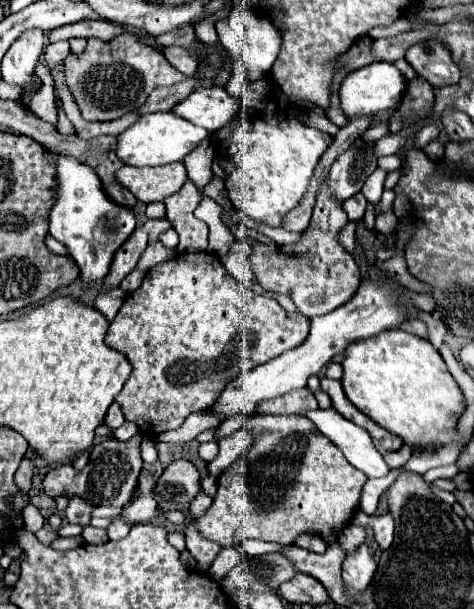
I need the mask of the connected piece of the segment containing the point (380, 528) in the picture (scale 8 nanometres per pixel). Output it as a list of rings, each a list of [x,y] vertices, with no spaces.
[[[361,510],[355,514],[357,518],[353,518],[353,524],[365,526],[365,528],[373,528],[375,534],[375,542],[379,544],[381,550],[387,550],[393,542],[393,518],[391,514],[383,514],[383,516],[367,516]]]

